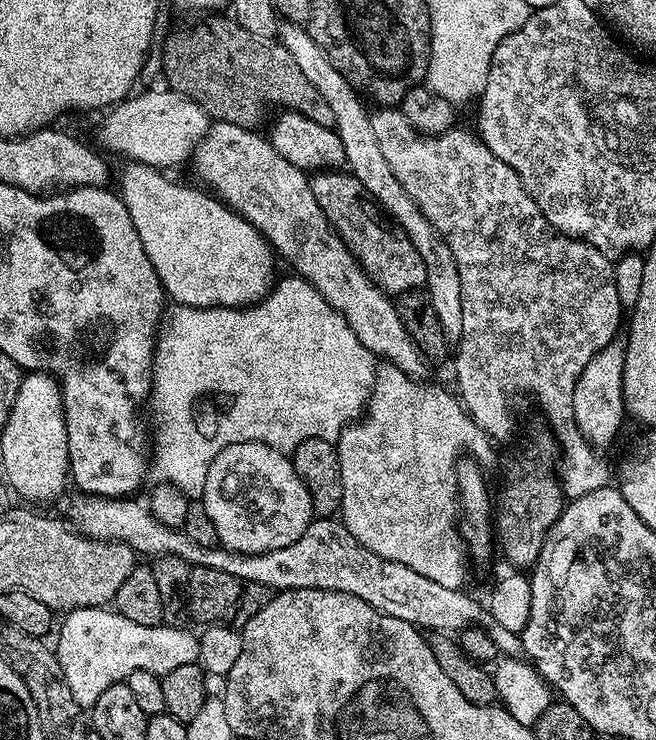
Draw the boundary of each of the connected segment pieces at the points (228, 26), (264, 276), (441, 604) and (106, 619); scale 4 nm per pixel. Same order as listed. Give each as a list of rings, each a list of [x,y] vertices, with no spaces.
[[[235,19],[216,20],[209,28],[188,28],[185,32],[173,31],[164,43],[164,69],[162,80],[169,89],[192,99],[194,103],[208,113],[213,121],[225,124],[237,124],[249,130],[257,127],[256,123],[264,116],[268,104],[273,104],[276,110],[297,112],[318,126],[335,128],[334,114],[330,105],[313,84],[298,70],[298,62],[290,58],[290,50],[286,50],[278,42],[260,40],[254,34],[246,34]]]
[[[128,162],[120,172],[118,195],[124,201],[138,230],[138,239],[154,274],[158,274],[167,299],[177,305],[189,302],[212,302],[216,308],[242,308],[251,306],[268,295],[273,283],[272,260],[274,250],[249,220],[232,211],[227,204],[219,202],[213,195],[199,192],[199,187],[187,188],[176,180],[171,180],[161,169],[149,165]]]
[[[76,494],[68,504],[67,517],[73,527],[95,540],[115,541],[130,546],[133,552],[149,557],[176,556],[193,567],[222,570],[243,582],[258,582],[273,591],[290,589],[326,589],[353,594],[380,613],[415,624],[422,630],[456,634],[463,628],[484,628],[501,655],[519,657],[523,653],[517,633],[507,630],[489,614],[487,607],[468,596],[463,589],[441,586],[402,563],[390,562],[367,550],[343,524],[333,517],[315,517],[302,537],[289,546],[264,554],[243,555],[223,546],[196,545],[181,529],[162,526],[149,510],[144,498],[113,498]]]
[[[108,606],[74,608],[65,611],[63,616],[64,621],[61,624],[59,621],[58,631],[55,633],[54,651],[66,678],[66,686],[70,686],[70,694],[74,694],[74,702],[78,702],[84,710],[91,709],[92,704],[98,702],[98,694],[102,694],[106,686],[127,681],[134,670],[150,670],[150,674],[161,677],[170,674],[170,670],[175,670],[178,666],[197,663],[200,658],[200,637],[195,631],[192,633],[184,628],[168,628],[167,623],[138,626],[138,622],[130,622],[130,618]]]

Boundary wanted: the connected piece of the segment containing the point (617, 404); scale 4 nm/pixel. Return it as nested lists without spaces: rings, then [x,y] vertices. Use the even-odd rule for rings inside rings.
[[[621,330],[602,350],[598,350],[597,354],[590,358],[578,376],[578,381],[575,382],[573,397],[575,425],[588,444],[598,450],[604,450],[604,447],[615,440],[622,426],[622,420],[626,418],[624,406],[626,349],[628,349],[628,334],[627,331]]]

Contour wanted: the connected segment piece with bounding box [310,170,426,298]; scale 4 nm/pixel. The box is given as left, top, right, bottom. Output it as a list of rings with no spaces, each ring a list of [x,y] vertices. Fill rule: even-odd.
[[[320,170],[310,179],[310,190],[314,190],[314,199],[318,201],[318,206],[326,214],[328,223],[332,225],[334,231],[342,238],[342,242],[354,254],[354,258],[362,266],[362,270],[371,280],[378,285],[383,292],[395,298],[404,292],[409,292],[415,288],[424,288],[426,285],[426,264],[422,262],[422,254],[414,250],[414,242],[395,227],[387,223],[379,224],[376,219],[381,219],[382,213],[379,204],[371,194],[354,178],[352,173],[347,170]]]

